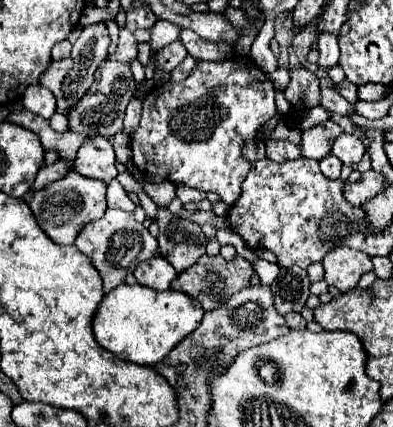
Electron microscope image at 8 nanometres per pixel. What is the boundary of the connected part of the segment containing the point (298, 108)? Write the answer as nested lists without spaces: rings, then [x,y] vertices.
[[[299,65],[297,69],[289,71],[291,81],[285,87],[285,99],[291,103],[291,111],[283,115],[283,121],[289,127],[295,127],[305,109],[317,107],[321,101],[321,87],[319,87],[319,77],[311,73],[309,69],[303,69]]]

